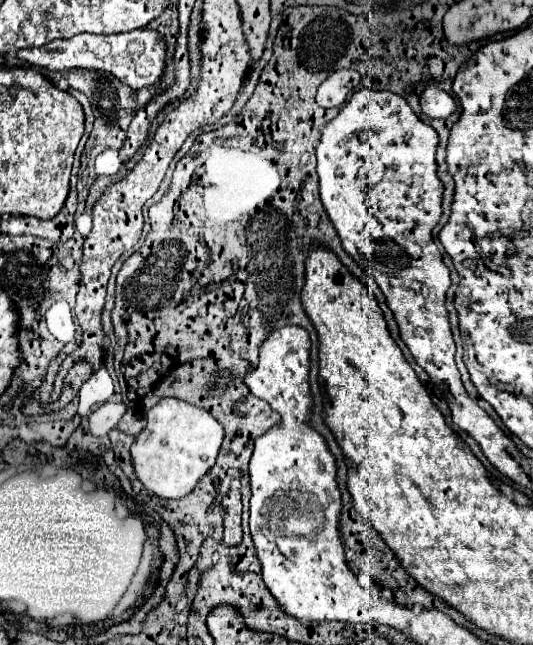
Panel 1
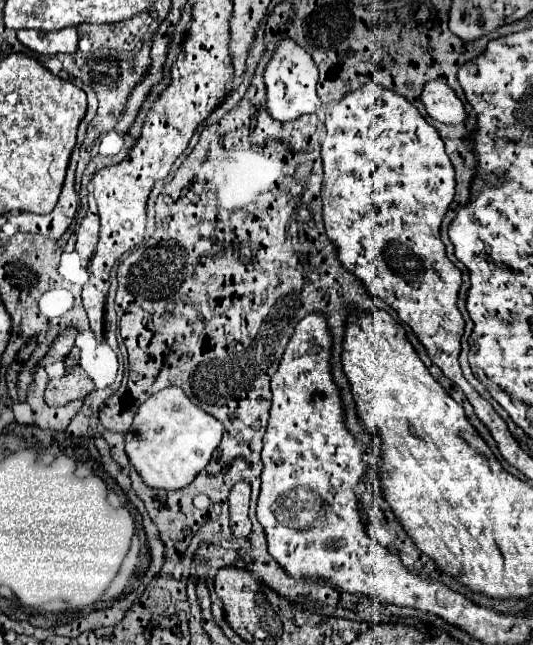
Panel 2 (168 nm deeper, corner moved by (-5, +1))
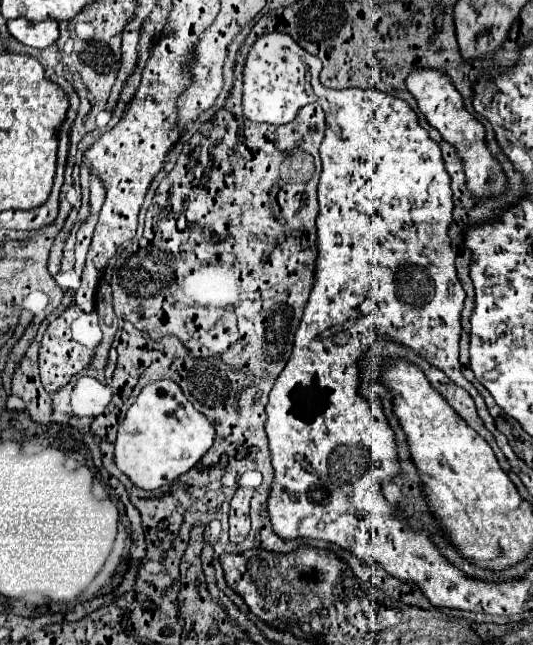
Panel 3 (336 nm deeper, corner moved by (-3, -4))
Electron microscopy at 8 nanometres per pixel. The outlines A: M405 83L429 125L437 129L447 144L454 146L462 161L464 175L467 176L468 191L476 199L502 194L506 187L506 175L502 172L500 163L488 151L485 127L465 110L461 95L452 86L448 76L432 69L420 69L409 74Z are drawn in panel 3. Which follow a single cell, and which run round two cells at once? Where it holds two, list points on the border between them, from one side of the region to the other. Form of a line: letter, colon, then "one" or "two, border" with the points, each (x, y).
A: one

